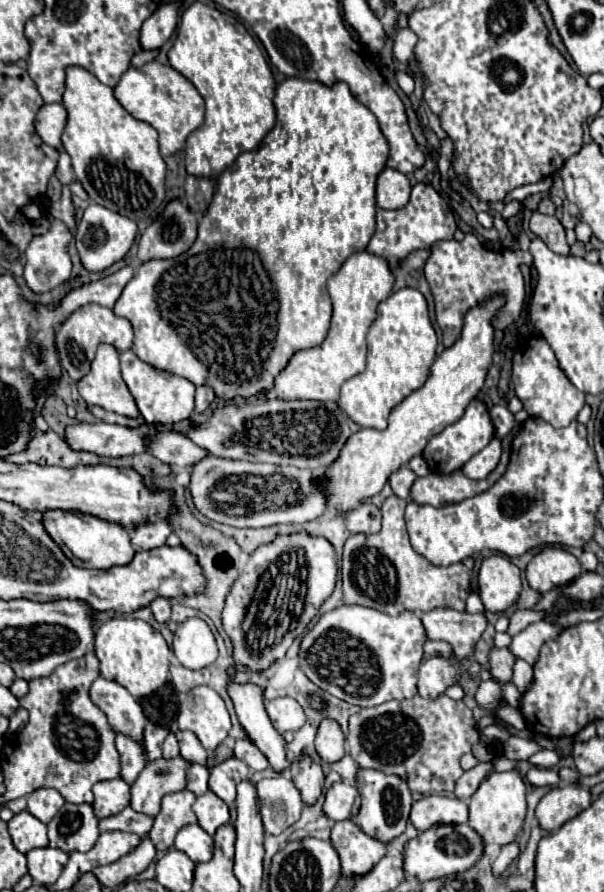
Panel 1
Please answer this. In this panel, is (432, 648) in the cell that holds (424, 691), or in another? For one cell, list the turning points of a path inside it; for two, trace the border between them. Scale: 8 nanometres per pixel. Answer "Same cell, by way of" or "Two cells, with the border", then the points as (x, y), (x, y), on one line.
Two cells, with the border (423, 660), (430, 660), (436, 657), (440, 659), (450, 659), (454, 657)

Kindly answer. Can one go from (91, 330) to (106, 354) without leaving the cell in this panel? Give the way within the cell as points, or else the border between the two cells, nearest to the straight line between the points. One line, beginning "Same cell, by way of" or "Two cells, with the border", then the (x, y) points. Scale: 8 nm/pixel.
Two cells, with the border (78, 382), (85, 375), (89, 374), (91, 363), (95, 360), (99, 345), (113, 345), (120, 354)

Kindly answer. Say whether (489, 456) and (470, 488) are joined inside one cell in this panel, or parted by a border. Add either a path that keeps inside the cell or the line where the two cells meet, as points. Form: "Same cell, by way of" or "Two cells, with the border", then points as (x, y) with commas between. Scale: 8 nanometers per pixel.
Two cells, with the border (461, 469), (469, 479), (485, 479), (499, 464), (502, 451)

